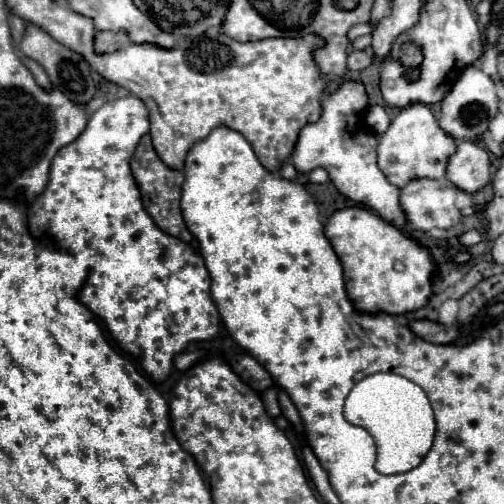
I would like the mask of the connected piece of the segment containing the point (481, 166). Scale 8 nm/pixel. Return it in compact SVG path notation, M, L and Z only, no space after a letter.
M459 142L447 166L447 178L467 194L475 194L491 178L491 160L485 148L473 142Z

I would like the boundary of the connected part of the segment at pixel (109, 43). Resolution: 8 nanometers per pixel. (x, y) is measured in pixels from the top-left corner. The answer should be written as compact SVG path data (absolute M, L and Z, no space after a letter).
M97 32L95 40L93 40L93 48L97 54L111 54L117 50L123 50L129 46L129 40L123 32L115 34L115 32Z

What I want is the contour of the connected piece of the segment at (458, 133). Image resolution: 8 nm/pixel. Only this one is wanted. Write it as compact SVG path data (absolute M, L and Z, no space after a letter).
M467 66L461 72L459 80L453 84L451 92L443 100L439 124L455 140L459 140L459 138L473 138L473 136L479 136L479 134L483 134L487 130L489 120L497 114L497 106L499 106L499 98L495 94L493 80L487 74L483 74L479 68Z

